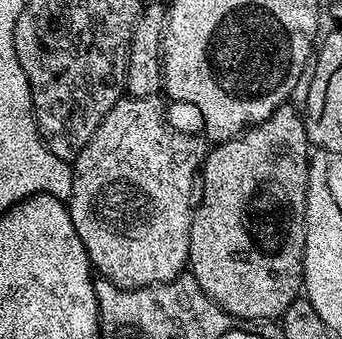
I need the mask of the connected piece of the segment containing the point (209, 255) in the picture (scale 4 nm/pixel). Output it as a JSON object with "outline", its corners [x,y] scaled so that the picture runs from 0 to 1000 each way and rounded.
{"outline":[[[845,304],[819,310],[781,351],[751,369],[737,369],[696,404],[652,416],[620,431],[602,448],[599,472],[582,501],[582,602],[564,622],[564,655],[553,673],[553,767],[550,802],[594,847],[594,858],[652,917],[678,935],[713,947],[792,947],[822,938],[851,906],[865,876],[883,873],[892,838],[892,602],[898,599],[898,516],[904,513],[904,469],[909,431],[892,383],[892,348]]]}

